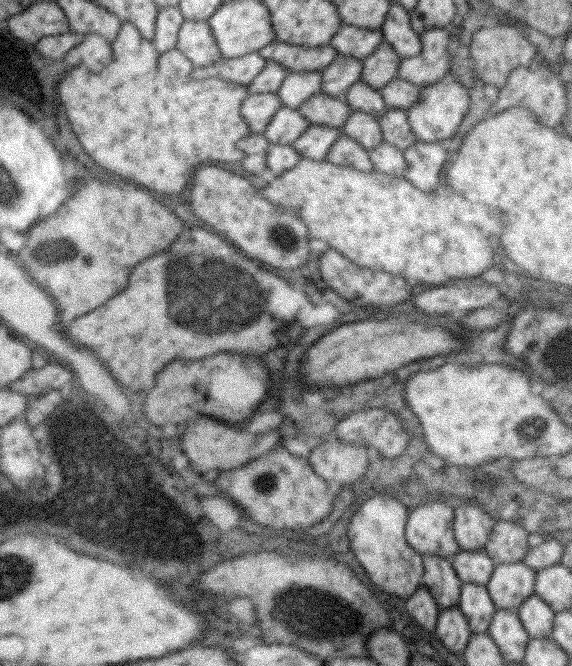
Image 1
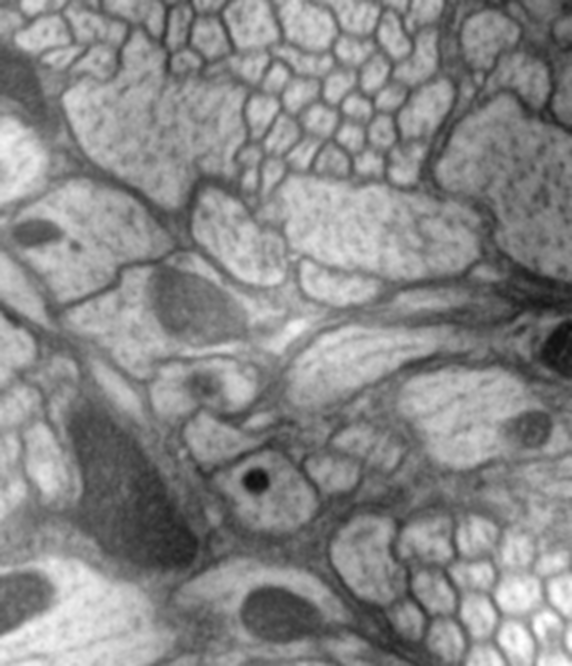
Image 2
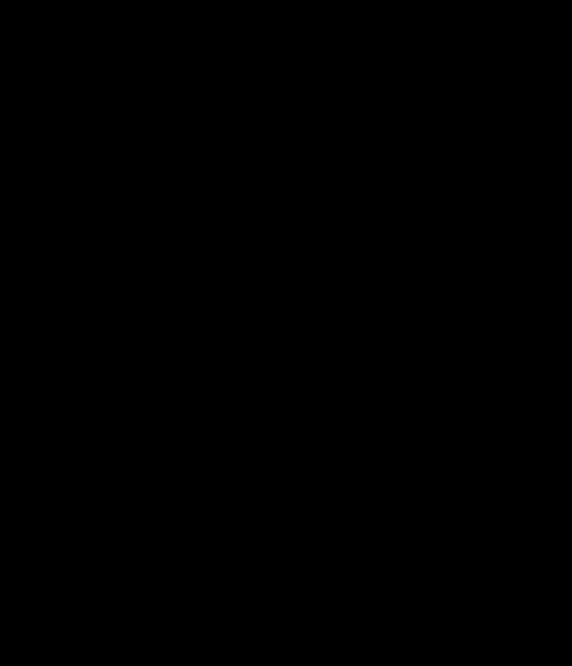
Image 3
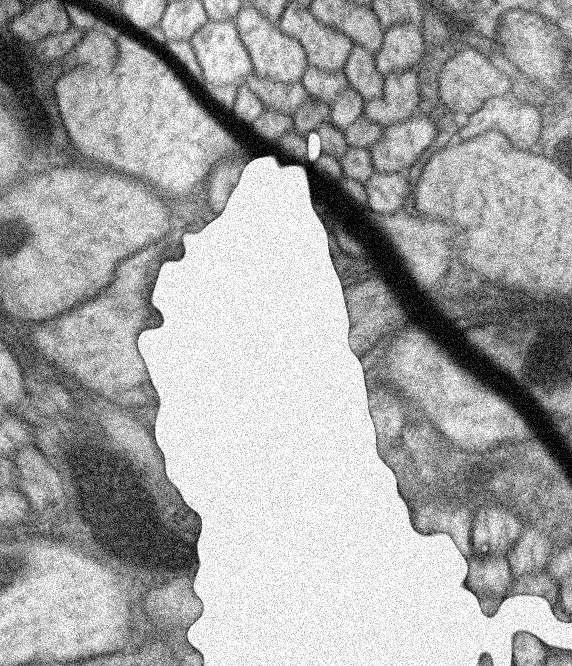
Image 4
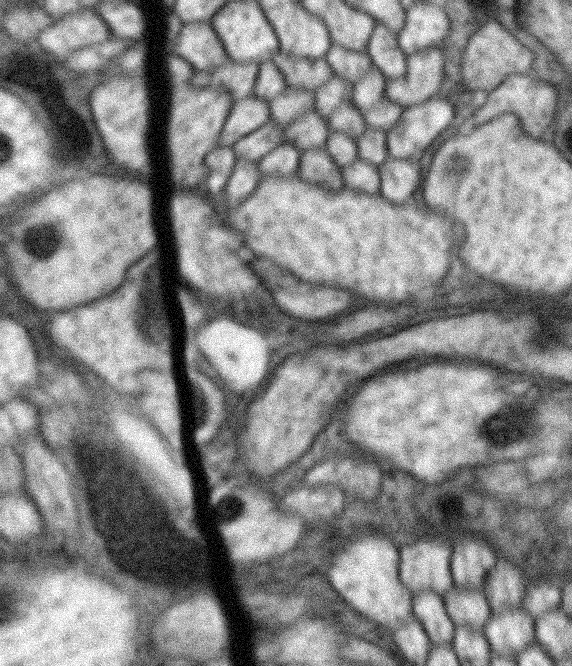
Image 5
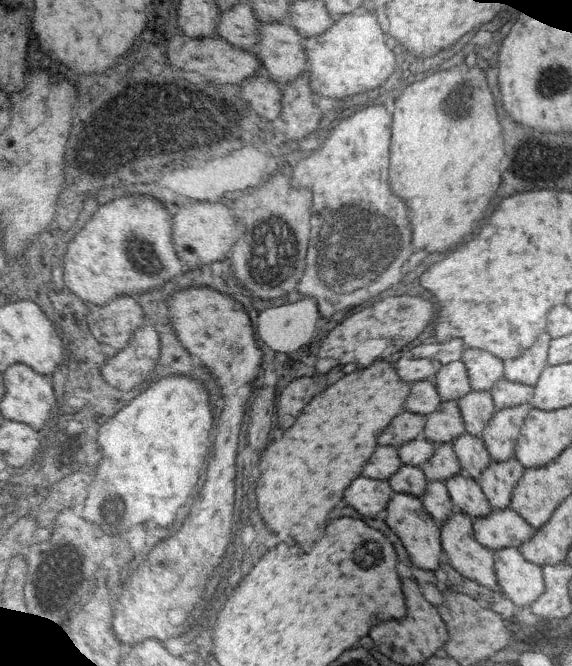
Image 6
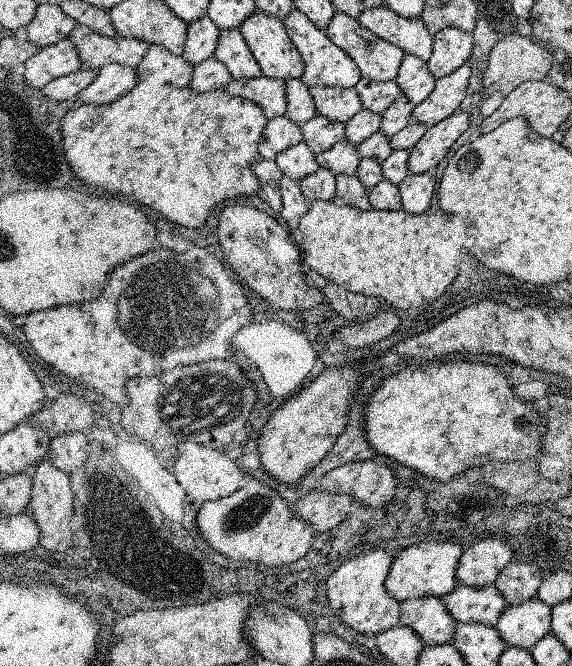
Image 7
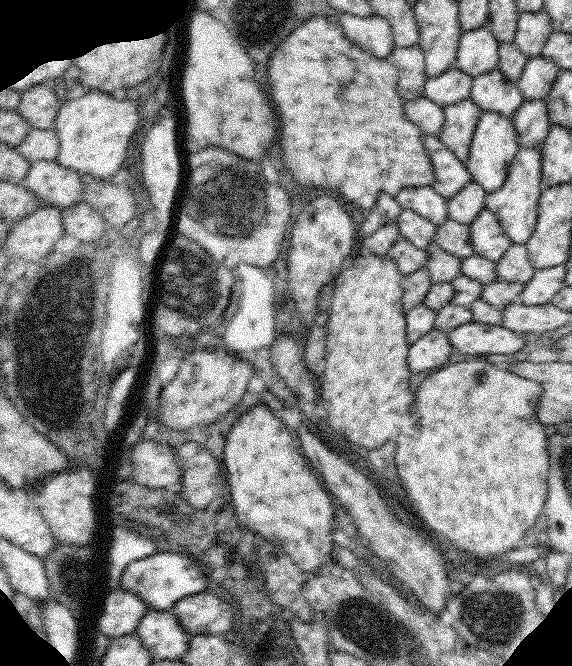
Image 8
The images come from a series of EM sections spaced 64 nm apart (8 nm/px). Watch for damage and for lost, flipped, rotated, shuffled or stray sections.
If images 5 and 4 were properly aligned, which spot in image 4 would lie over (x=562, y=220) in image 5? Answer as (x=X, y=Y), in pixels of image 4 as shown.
(x=565, y=224)

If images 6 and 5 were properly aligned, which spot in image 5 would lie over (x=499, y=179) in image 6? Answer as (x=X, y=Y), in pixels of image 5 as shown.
(x=97, y=177)

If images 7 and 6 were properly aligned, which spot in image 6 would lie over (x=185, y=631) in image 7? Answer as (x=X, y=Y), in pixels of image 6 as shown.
(x=38, y=134)

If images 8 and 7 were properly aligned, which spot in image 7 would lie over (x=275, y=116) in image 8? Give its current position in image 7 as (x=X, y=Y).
(x=124, y=203)

